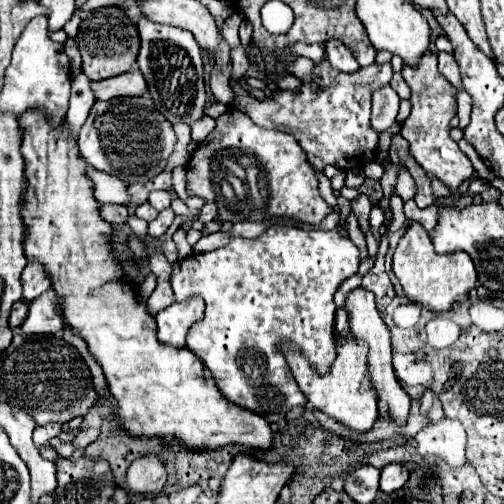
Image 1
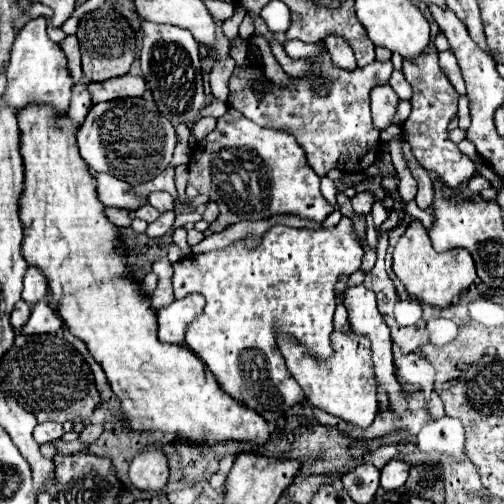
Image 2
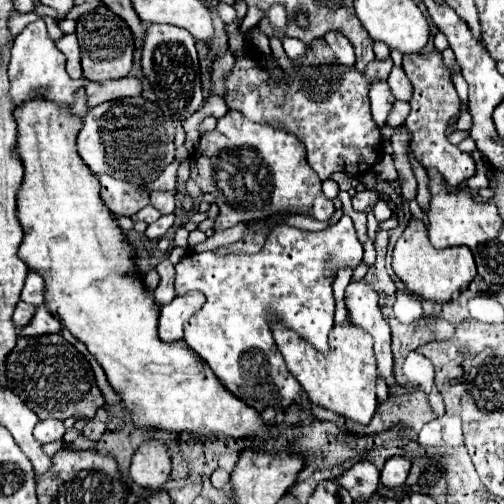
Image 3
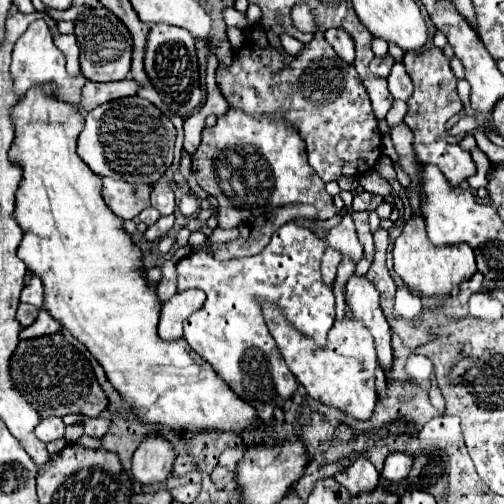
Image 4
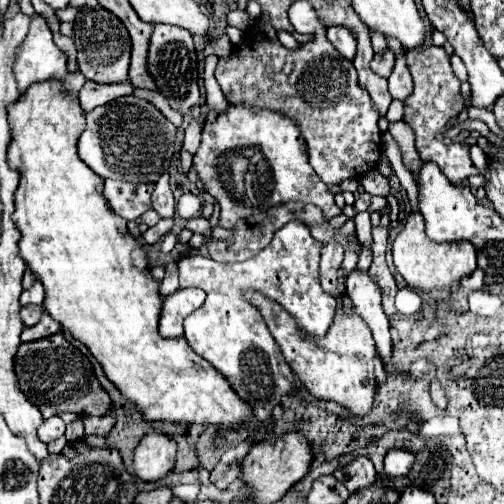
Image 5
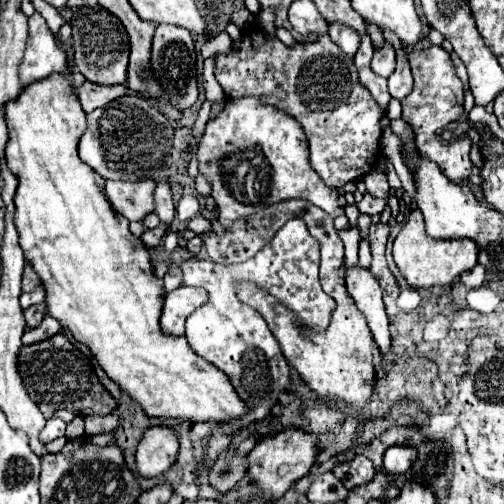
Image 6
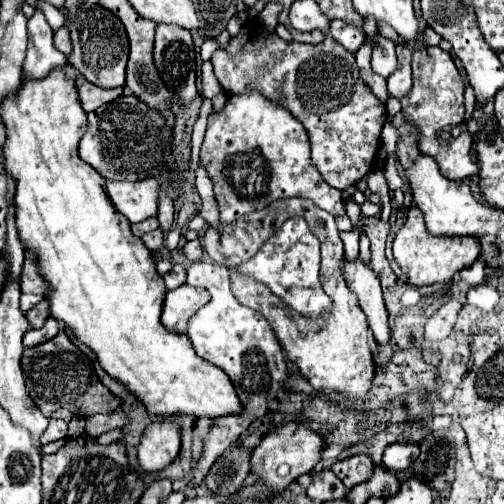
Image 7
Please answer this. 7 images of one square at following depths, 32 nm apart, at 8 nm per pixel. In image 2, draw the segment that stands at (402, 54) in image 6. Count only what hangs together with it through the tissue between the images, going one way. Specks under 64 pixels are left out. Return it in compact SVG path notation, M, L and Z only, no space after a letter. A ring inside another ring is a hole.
M394 70L392 76L390 76L390 80L388 80L388 84L392 86L392 90L396 92L396 96L398 96L400 100L410 100L410 96L412 96L412 88L410 88L408 80L404 78L402 70Z

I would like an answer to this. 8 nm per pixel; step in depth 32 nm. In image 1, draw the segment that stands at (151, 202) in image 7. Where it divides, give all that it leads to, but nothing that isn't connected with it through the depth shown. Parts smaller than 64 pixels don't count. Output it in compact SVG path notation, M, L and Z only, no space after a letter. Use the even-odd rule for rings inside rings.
M86 166L86 174L90 176L90 180L94 180L94 196L98 202L102 204L122 204L128 206L130 204L130 196L126 192L128 184L118 180L112 174L106 172L96 172L92 166Z

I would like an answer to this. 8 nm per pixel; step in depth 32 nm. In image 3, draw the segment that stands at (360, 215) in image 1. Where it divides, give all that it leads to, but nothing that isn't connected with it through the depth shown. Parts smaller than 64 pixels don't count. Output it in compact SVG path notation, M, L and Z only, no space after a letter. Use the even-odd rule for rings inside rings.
M362 190L362 192L358 192L358 194L352 198L352 206L354 206L354 210L358 210L358 212L370 212L378 200L380 200L380 196L378 196L376 192Z

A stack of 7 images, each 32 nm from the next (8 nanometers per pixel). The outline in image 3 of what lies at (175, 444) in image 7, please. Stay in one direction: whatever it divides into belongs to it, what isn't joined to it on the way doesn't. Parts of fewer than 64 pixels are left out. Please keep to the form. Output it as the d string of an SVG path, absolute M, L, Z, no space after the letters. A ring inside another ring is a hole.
M146 440L134 454L130 478L144 488L160 488L170 476L170 452L160 440Z

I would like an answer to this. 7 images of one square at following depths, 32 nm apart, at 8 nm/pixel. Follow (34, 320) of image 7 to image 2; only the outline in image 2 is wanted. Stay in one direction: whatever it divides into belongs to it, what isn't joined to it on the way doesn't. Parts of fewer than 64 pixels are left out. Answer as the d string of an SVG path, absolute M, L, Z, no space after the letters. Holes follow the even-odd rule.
M20 300L20 302L16 304L14 312L12 312L12 326L20 330L20 328L26 324L26 320L30 318L30 312L32 312L32 304Z

